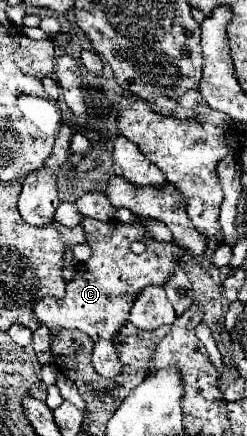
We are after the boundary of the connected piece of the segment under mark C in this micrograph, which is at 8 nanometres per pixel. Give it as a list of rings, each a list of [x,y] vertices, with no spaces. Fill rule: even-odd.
[[[116,219],[112,221],[82,221],[82,227],[88,237],[88,245],[92,249],[88,261],[84,265],[78,265],[74,269],[74,279],[66,283],[64,297],[42,297],[34,313],[38,321],[46,323],[50,327],[50,337],[54,339],[54,333],[58,329],[78,329],[94,339],[92,350],[92,365],[98,375],[112,379],[120,373],[122,365],[114,349],[114,333],[118,327],[128,321],[130,307],[134,299],[140,295],[140,291],[148,285],[164,285],[164,281],[170,277],[172,269],[176,265],[182,265],[178,259],[178,247],[174,243],[162,243],[152,241],[152,237],[146,235],[144,225],[136,221],[136,225],[124,225]],[[134,241],[146,241],[144,253],[136,255],[132,253],[130,245]]]

